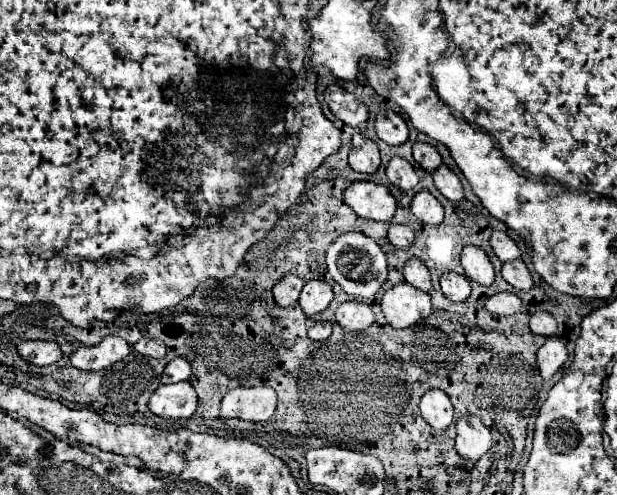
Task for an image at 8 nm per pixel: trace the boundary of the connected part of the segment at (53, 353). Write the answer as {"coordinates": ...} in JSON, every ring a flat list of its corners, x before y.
{"coordinates":[[22,341,16,349,24,361,40,367,52,365,62,357,62,351,54,341]]}

